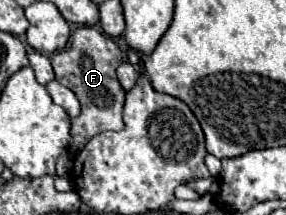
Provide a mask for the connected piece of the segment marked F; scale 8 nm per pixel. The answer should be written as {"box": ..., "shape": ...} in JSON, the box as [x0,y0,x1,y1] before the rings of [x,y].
{"box":[51,26,125,152],"shape":[[[95,26],[77,28],[71,34],[71,48],[51,54],[51,66],[55,70],[55,80],[71,88],[81,102],[81,114],[71,120],[71,152],[83,150],[83,146],[97,134],[105,130],[123,128],[123,100],[125,90],[117,80],[117,66],[123,62],[123,54],[111,36],[103,34]]]}

